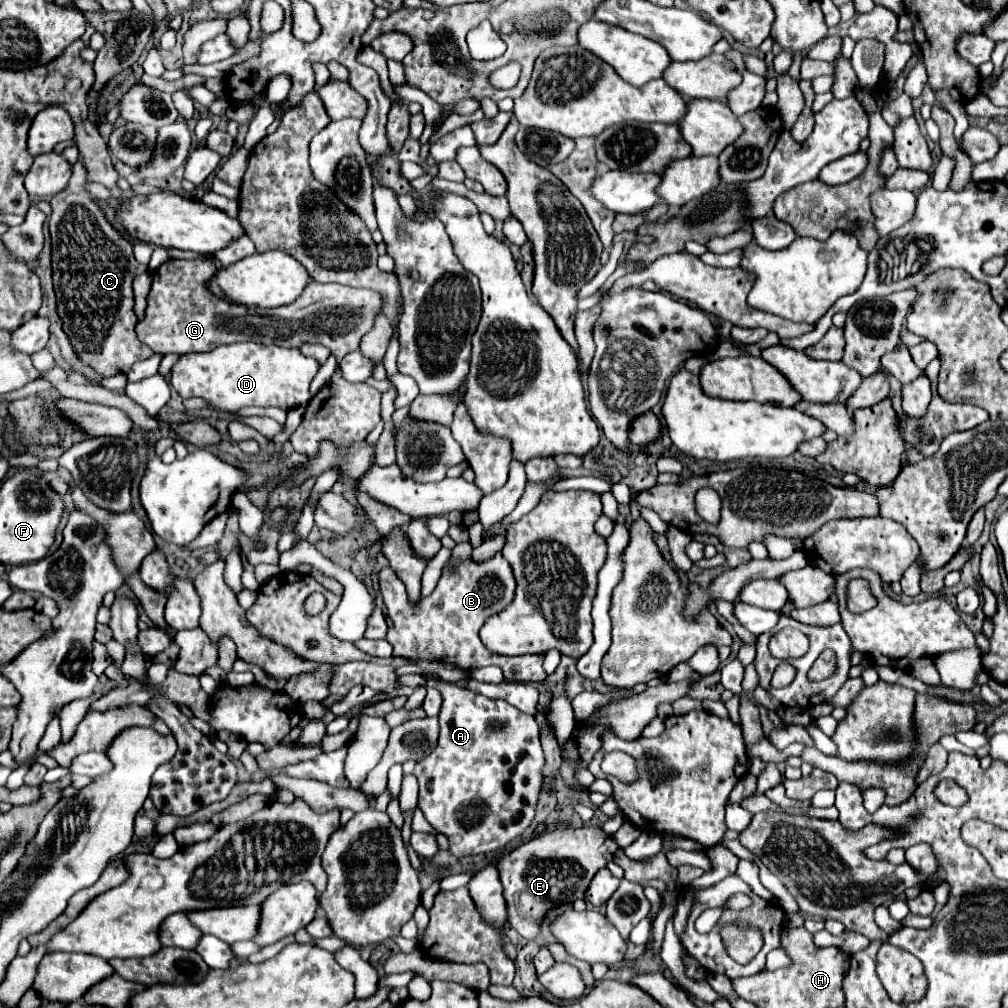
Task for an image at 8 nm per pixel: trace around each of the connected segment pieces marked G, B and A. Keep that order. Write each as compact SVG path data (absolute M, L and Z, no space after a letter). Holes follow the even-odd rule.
M168 260L162 264L154 274L152 290L148 294L146 318L136 326L138 340L156 354L208 352L222 344L246 340L286 348L298 348L302 342L312 342L330 348L340 362L348 352L358 348L362 336L374 324L376 310L382 308L376 292L364 288L356 290L336 282L310 282L300 294L300 300L270 310L248 308L242 304L232 306L228 300L218 300L208 292L206 282L214 274L216 266L212 260Z
M502 552L494 554L486 562L464 560L454 564L448 560L442 568L442 576L430 596L420 596L420 600L412 602L408 598L404 582L392 572L392 568L384 568L378 574L380 594L388 608L390 630L386 640L394 644L394 656L402 656L408 662L418 660L436 660L448 662L462 670L474 670L482 666L498 666L504 672L506 680L514 682L542 682L546 680L546 672L542 668L544 652L520 656L506 656L490 652L478 632L484 622L502 612L512 600L516 592L516 578L512 566L502 556Z
M428 676L426 680L442 694L442 710L438 714L438 744L414 766L414 776L420 784L418 808L422 810L424 818L448 838L448 852L456 858L504 848L510 840L522 834L526 826L530 826L536 812L536 800L540 794L540 768L544 764L544 754L538 740L538 722L534 716L512 708L504 700L492 700L448 682L434 682ZM490 722L502 722L502 728L490 728Z

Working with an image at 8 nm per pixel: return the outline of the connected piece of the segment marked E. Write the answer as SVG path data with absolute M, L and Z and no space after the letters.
M582 826L582 828L568 828L568 830L550 830L546 834L540 834L528 842L524 842L522 846L514 848L508 854L502 854L496 862L496 868L500 872L500 882L504 886L504 900L508 906L508 920L512 924L512 928L518 934L524 934L526 938L534 938L538 934L540 922L546 916L548 910L560 906L560 904L570 904L576 898L584 898L584 892L592 880L592 876L604 868L608 864L608 860L614 860L624 870L624 878L632 882L640 882L640 880L659 879L666 884L677 880L678 870L672 866L668 866L666 856L662 852L658 852L656 856L648 858L648 860L628 860L624 856L622 849L618 849L618 844L602 832L602 828L596 826Z

